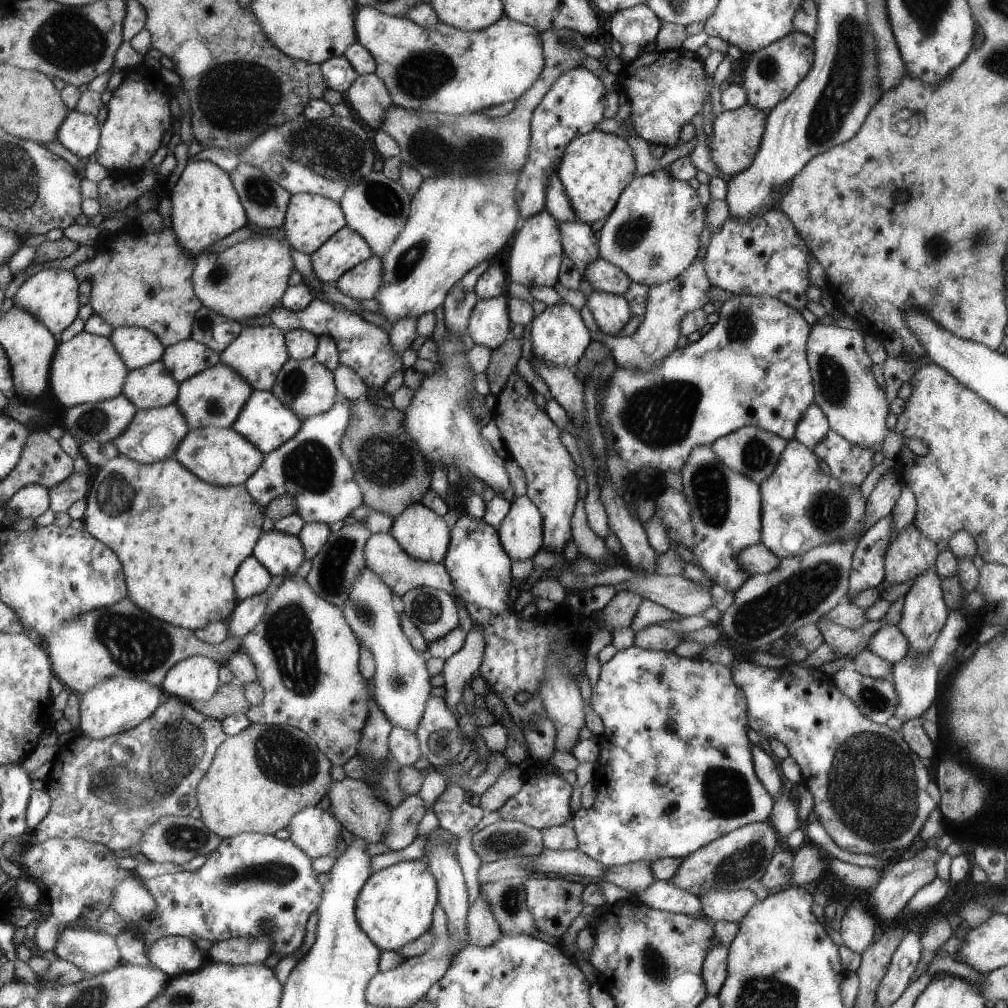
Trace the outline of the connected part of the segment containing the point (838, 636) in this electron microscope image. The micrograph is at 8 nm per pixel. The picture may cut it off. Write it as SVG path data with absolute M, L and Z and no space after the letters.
M865 621L855 629L817 622L817 628L827 647L835 654L835 659L841 659L843 662L843 660L853 661L856 655L868 648L873 634L880 628L880 622Z

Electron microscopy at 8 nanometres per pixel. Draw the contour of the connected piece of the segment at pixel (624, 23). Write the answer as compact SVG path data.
M645 2L611 15L609 33L621 45L619 59L627 64L633 61L649 42L655 39L661 22Z

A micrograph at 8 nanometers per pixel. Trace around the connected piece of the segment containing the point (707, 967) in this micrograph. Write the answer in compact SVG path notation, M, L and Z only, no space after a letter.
M717 945L711 948L703 962L702 978L706 986L706 997L717 996L727 979L727 947Z

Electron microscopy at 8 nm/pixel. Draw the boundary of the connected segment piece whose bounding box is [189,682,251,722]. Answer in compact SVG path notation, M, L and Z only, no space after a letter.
M236 682L223 683L207 701L191 701L190 706L200 714L221 721L232 713L245 713L249 706L244 698L242 686Z

